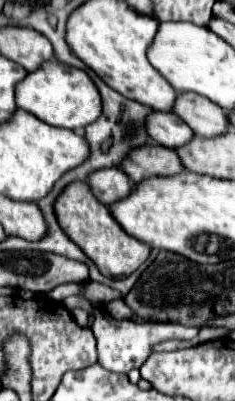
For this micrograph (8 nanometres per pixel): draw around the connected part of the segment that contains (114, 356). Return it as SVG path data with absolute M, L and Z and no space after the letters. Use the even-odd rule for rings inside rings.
M76 296L66 298L63 304L69 311L79 307L94 316L94 322L92 322L90 328L92 328L92 332L96 336L96 342L98 342L98 364L102 364L110 372L128 374L132 368L140 368L148 360L148 356L154 352L154 346L160 344L160 342L166 342L166 340L192 340L192 338L198 336L198 330L178 326L178 324L172 324L172 322L168 322L168 324L154 324L154 322L136 324L134 320L116 320L104 308L94 308L86 300L76 298Z

